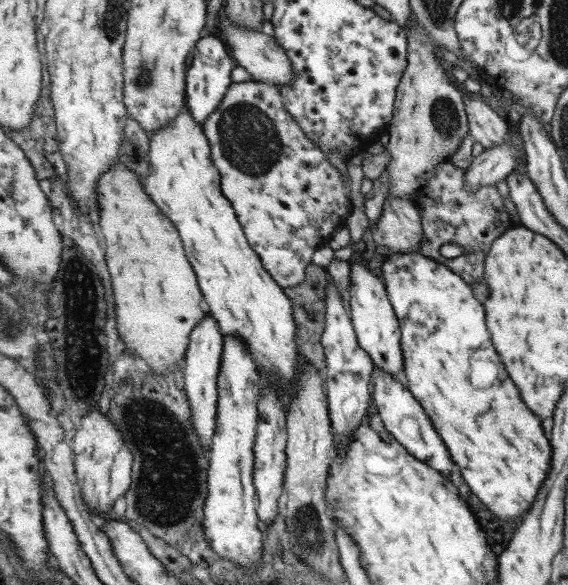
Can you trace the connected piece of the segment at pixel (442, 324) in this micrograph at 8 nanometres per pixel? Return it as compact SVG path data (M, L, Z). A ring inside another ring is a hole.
M390 252L381 269L388 295L399 316L407 389L434 422L470 491L499 521L517 522L530 509L548 473L551 447L542 432L540 419L526 409L494 353L484 327L482 305L472 297L461 275L430 256Z

